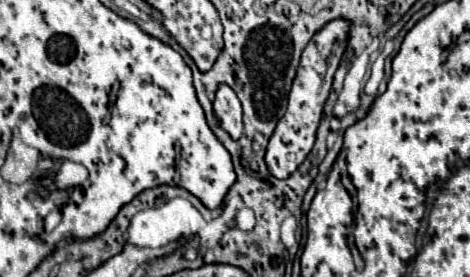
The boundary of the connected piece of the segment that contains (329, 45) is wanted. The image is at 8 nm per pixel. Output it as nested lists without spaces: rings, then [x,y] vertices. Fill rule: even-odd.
[[[343,19],[327,23],[319,33],[315,33],[315,37],[311,39],[311,43],[305,47],[305,51],[301,55],[301,63],[299,63],[297,75],[291,85],[287,111],[285,111],[283,119],[277,123],[277,129],[273,133],[275,143],[271,143],[271,139],[269,139],[269,147],[265,153],[265,163],[271,171],[271,175],[275,175],[277,179],[289,177],[305,161],[305,157],[313,149],[315,131],[321,121],[325,101],[331,93],[333,75],[335,75],[337,65],[341,61],[341,55],[345,51],[347,29],[349,29],[349,23]]]

